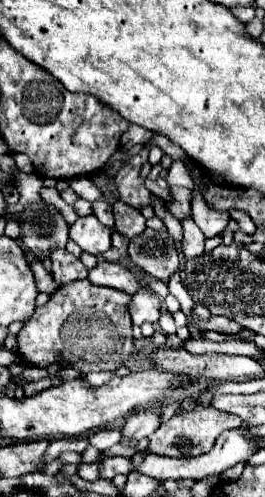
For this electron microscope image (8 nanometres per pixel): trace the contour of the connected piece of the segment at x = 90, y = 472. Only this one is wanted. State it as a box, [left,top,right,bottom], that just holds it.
[78,463,100,481]

